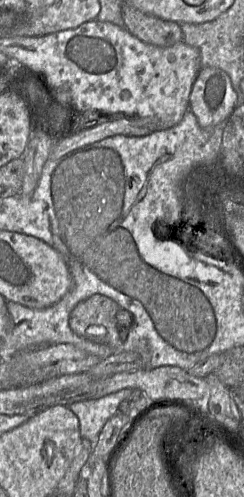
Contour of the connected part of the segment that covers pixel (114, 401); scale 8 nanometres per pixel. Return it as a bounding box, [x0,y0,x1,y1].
[68,389,132,444]

